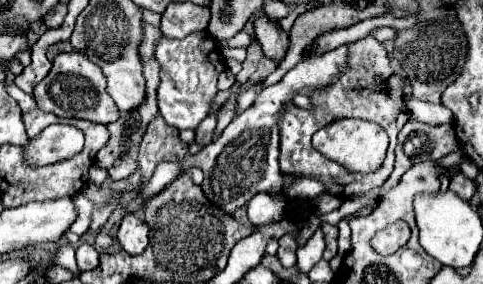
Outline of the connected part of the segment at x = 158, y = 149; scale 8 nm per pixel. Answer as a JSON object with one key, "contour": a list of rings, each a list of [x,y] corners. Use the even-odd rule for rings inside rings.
{"contour":[[[156,118],[148,124],[138,162],[140,162],[140,172],[142,172],[142,184],[150,180],[154,174],[158,162],[162,160],[182,160],[188,154],[188,144],[178,138],[178,128],[170,128],[162,118]]]}

